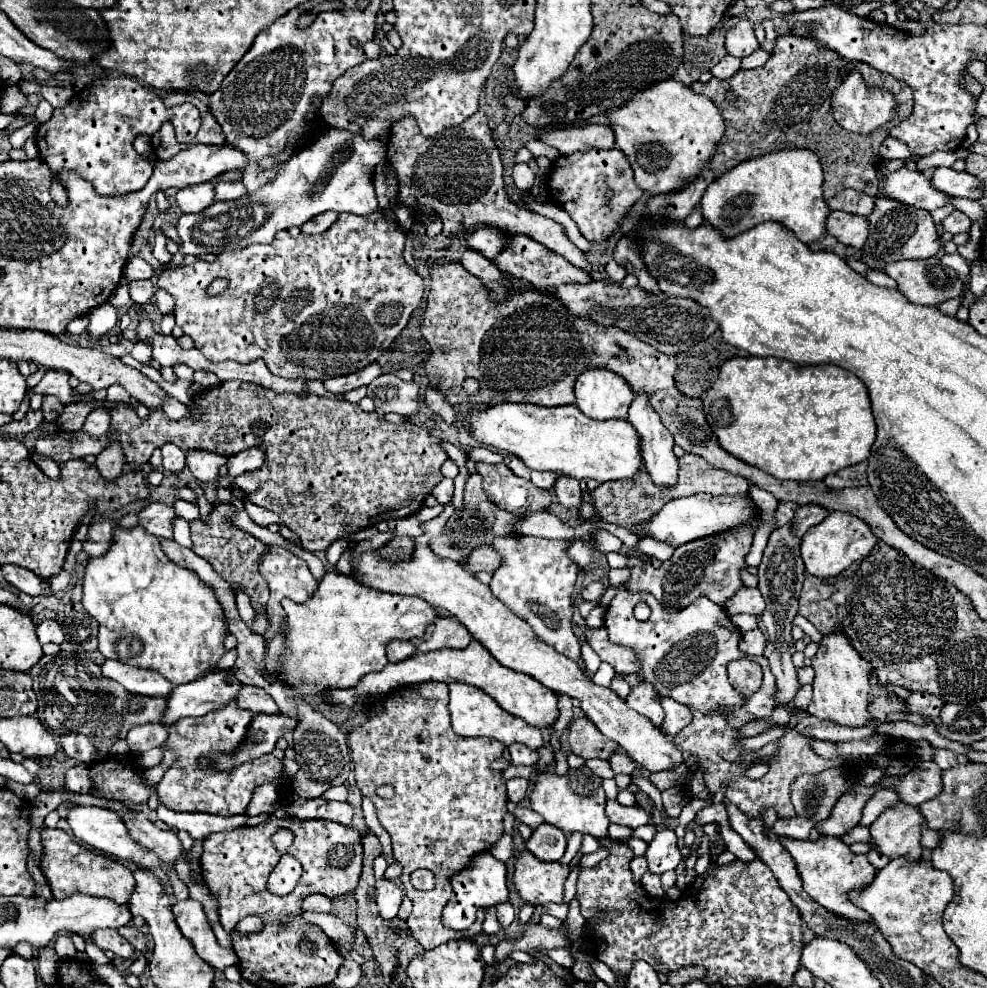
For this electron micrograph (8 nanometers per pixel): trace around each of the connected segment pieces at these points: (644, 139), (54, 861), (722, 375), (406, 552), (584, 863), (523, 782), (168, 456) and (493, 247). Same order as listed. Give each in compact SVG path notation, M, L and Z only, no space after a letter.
M665 79L635 93L625 105L605 111L609 127L615 131L615 145L629 159L637 185L649 193L669 193L693 181L715 153L723 137L723 117L703 95L693 93L675 79Z
M43 827L41 843L43 843L43 855L37 865L47 877L55 899L67 897L71 893L85 893L85 895L95 895L95 897L109 897L117 901L119 905L127 903L127 897L131 895L131 887L135 885L129 867L117 863L111 857L99 855L97 851L81 847L73 837L69 837L61 829Z
M733 357L721 363L719 377L703 399L703 413L719 445L733 457L761 471L791 481L821 481L847 465L869 457L875 441L875 419L867 387L849 371L835 365L797 365L777 357Z
M399 535L391 543L381 547L381 553L389 561L403 561L403 557L411 557L411 549L413 549L413 539L409 535Z
M601 847L596 852L585 855L580 861L580 865L585 868L594 867L599 861L603 860L609 854L609 849Z
M511 779L507 781L507 797L513 803L521 803L529 791L529 781L527 779Z
M167 443L167 445L161 447L161 453L163 453L163 469L167 469L171 473L181 473L183 471L185 453L179 447Z
M485 225L485 227L473 229L473 231L467 235L465 247L467 247L467 249L473 249L473 251L477 251L477 253L481 253L481 255L487 257L487 259L493 259L495 253L499 253L499 249L503 249L503 241L507 241L507 239L505 239L495 227Z

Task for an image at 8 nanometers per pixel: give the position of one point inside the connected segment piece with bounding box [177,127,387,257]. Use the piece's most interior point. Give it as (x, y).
(335, 173)

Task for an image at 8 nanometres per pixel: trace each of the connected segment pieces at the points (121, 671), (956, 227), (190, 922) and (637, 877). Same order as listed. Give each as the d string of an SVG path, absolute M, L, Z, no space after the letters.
M107 659L103 663L103 675L121 683L127 691L145 695L145 697L169 697L173 685L153 669L135 669L131 665L123 665L121 661Z
M953 211L949 217L945 217L941 221L941 225L949 233L967 233L969 227L971 227L971 219L961 211Z
M193 899L177 901L173 905L173 917L183 937L191 941L191 945L195 947L195 953L205 963L209 963L213 969L219 969L219 971L231 965L237 965L237 955L233 953L233 949L219 947L215 933L199 901L193 901Z
M634 857L630 863L630 867L635 884L637 887L643 889L641 885L641 878L647 871L647 861L645 861L645 857Z

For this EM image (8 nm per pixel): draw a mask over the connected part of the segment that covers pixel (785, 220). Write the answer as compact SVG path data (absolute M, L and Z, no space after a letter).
M807 149L779 151L755 157L755 161L743 161L731 173L713 181L703 193L699 207L705 223L719 229L725 239L733 239L763 221L775 221L809 245L823 237L823 221L829 213L821 191L823 181L823 169L815 153Z

